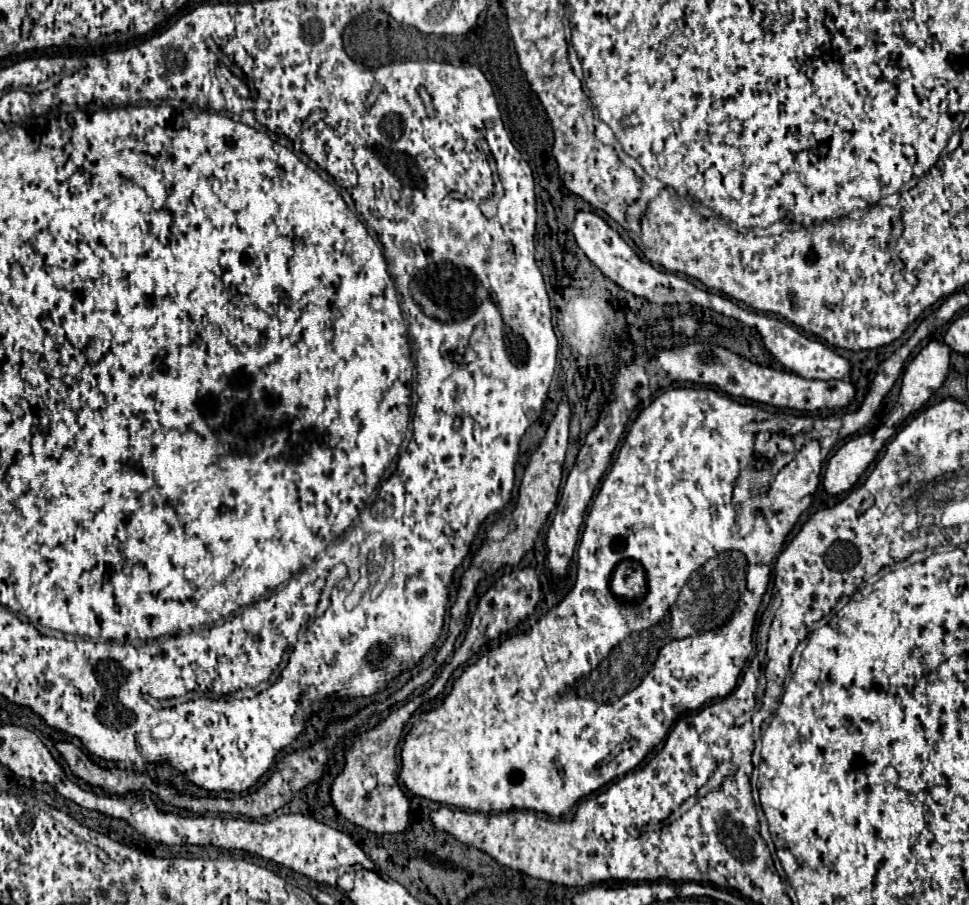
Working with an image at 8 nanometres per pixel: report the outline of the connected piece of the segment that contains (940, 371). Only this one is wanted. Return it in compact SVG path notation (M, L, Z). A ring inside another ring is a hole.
M930 341L920 353L908 363L902 375L900 399L904 417L924 407L934 391L940 389L950 367L950 347L940 341Z

